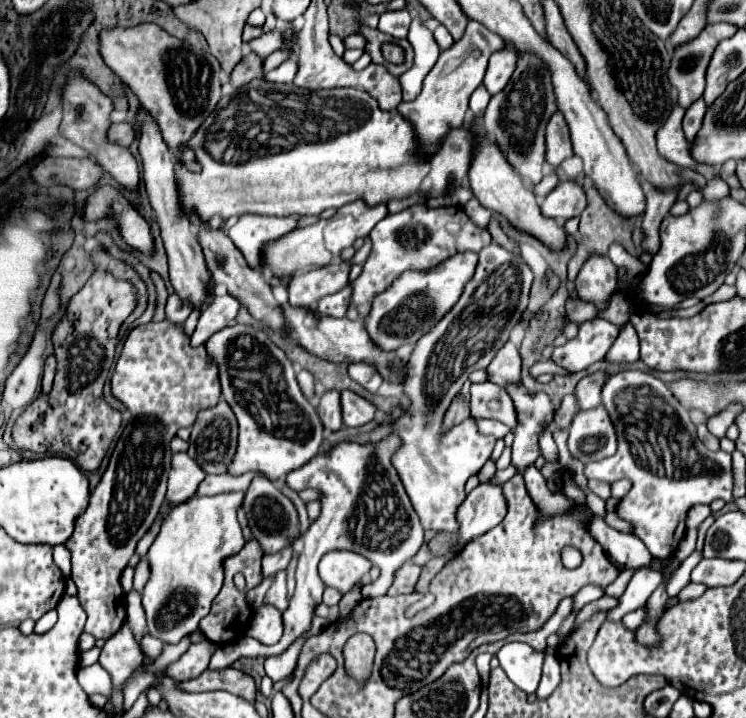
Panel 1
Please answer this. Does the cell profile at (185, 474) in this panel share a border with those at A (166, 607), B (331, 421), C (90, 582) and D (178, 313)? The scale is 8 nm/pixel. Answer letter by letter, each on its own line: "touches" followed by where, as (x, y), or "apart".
A: touches (182, 503)
B: apart
C: touches (168, 475)
D: apart

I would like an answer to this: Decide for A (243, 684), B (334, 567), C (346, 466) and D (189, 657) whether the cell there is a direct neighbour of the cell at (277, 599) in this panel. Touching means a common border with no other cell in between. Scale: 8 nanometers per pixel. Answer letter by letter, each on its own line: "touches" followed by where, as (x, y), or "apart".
A: apart
B: apart
C: touches (287, 604)
D: apart

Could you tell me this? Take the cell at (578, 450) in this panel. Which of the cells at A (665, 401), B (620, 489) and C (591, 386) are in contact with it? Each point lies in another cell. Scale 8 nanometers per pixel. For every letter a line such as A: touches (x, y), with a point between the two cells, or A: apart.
A: touches (615, 434)
B: apart
C: touches (590, 408)

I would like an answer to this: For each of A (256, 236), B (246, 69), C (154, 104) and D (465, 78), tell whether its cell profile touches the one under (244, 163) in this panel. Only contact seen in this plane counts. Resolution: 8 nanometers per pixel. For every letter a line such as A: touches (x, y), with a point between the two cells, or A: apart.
A: touches (267, 215)
B: touches (250, 82)
C: touches (193, 149)
D: touches (415, 136)

